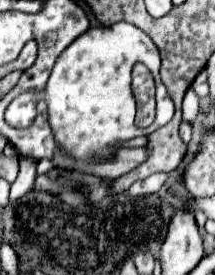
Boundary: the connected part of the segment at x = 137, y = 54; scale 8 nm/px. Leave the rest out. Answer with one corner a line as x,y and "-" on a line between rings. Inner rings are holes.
114,23
112,27
92,27
84,35
80,35
56,59
56,65
50,73
50,79
48,79
46,87
42,89
42,101
48,105
48,119
50,119
50,127
54,131
56,147
66,157
72,157
78,161
104,161
104,159
110,161
120,151
118,143
130,141
130,139
140,137
140,135
150,135
158,127
166,125
174,117
174,103
168,97
164,83
160,81
158,69
160,69
158,47
154,45
154,41
144,31
140,31
138,27
134,27
130,23
-
138,61
144,61
144,65
152,71
154,81
156,81
156,103
158,103
156,105
156,121
146,129
140,129
134,125
136,99
134,99
130,83
132,83
132,69

